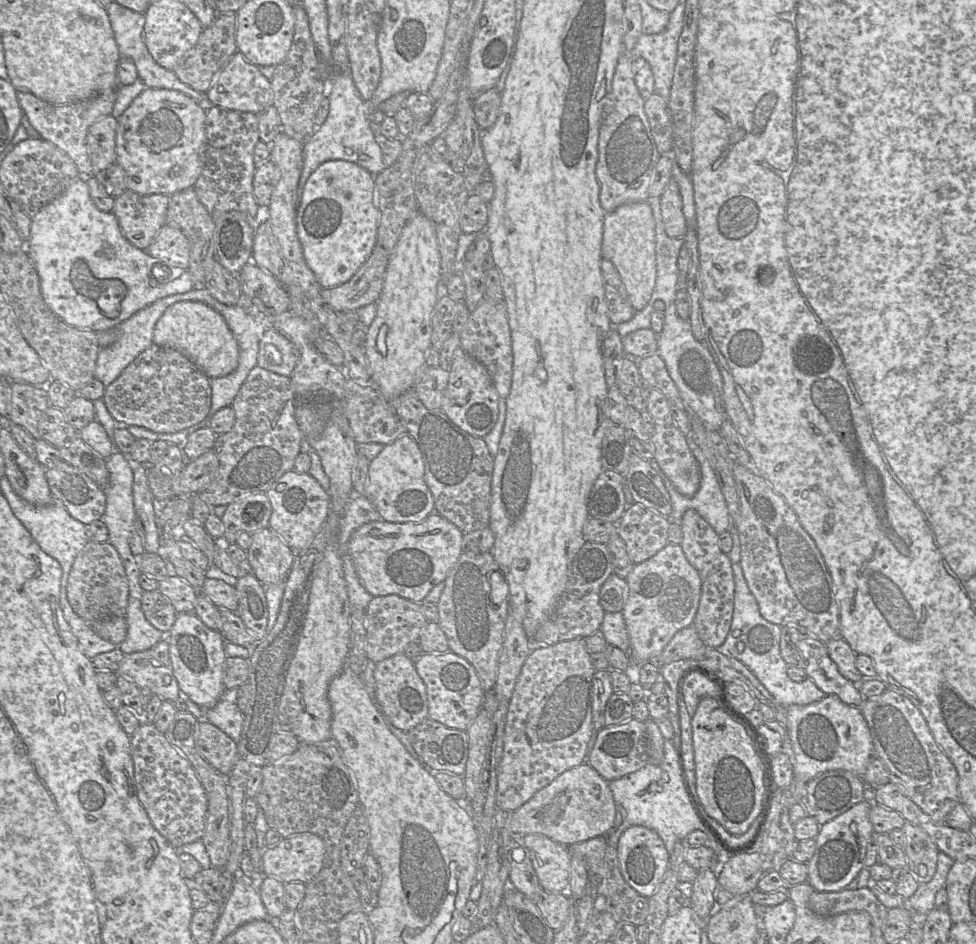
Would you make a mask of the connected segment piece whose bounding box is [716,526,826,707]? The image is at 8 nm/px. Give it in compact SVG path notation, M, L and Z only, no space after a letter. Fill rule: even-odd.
M732 526L728 531L731 533L732 537L732 548L730 552L727 553L727 555L732 562L732 571L735 582L734 608L732 622L727 637L724 643L716 649L725 656L732 656L742 662L765 686L765 688L775 698L775 700L784 707L788 707L793 704L808 705L821 700L826 696L826 694L816 686L811 678L807 678L802 682L795 682L789 678L787 674L788 665L782 658L780 653L780 638L782 626L768 622L761 616L757 601L747 585L742 567L739 563L741 559L741 545L737 533L737 528L735 526Z

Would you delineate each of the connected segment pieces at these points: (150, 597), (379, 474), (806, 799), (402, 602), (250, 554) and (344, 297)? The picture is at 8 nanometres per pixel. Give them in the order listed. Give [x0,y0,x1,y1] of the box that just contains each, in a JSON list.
[[141,590,177,633],[364,434,435,522],[800,770,864,825],[366,595,428,663],[247,527,296,585],[321,245,389,312]]

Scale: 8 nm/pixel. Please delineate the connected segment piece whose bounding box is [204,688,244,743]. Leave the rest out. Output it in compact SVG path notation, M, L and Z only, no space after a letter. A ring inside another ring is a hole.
M238 688L225 689L218 702L204 709L204 717L218 727L236 743L244 724L244 714L238 707Z

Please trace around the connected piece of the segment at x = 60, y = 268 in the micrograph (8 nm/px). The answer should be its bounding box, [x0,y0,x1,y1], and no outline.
[25,177,194,332]

